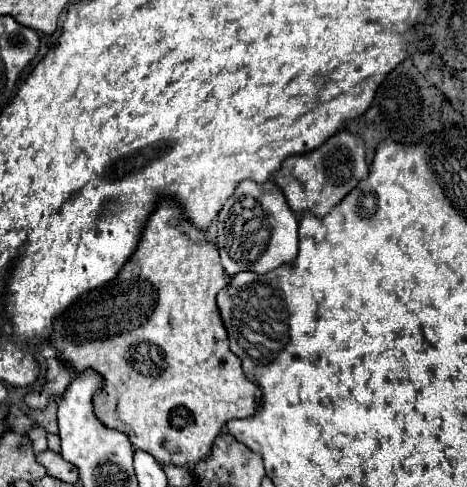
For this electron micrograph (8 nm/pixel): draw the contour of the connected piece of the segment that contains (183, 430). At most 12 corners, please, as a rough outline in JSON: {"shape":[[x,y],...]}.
{"shape":[[161,203],[113,283],[53,323],[95,415],[161,465],[261,391],[215,245]]}

